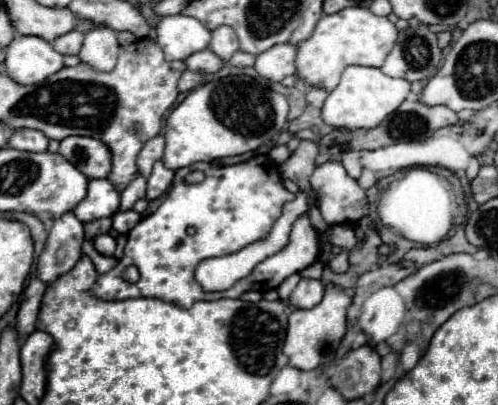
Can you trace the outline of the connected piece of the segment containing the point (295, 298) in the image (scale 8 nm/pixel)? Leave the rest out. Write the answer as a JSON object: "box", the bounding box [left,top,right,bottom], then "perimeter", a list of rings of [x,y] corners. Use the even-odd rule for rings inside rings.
{"box":[290,279,324,309],"perimeter":[[[300,279],[296,289],[290,295],[290,305],[298,309],[310,309],[322,301],[324,285],[316,279]]]}

